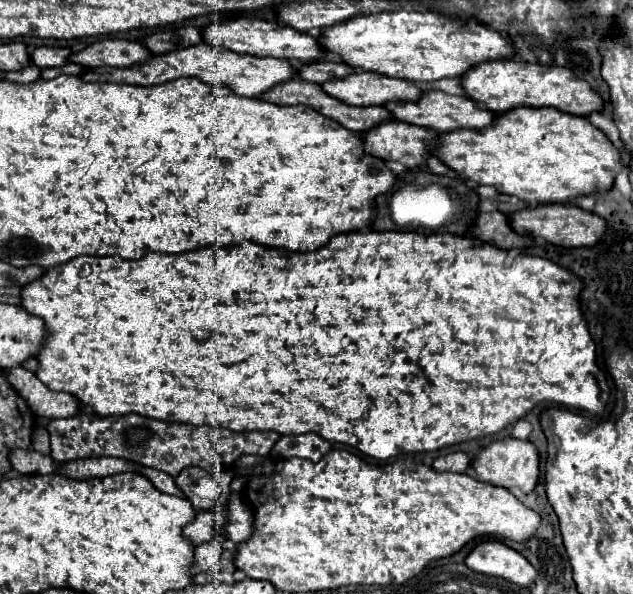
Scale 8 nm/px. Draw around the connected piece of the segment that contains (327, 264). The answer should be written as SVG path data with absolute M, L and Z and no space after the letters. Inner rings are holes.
M367 230L337 234L323 248L297 254L253 242L241 242L229 248L205 246L183 254L153 252L139 260L125 260L117 256L79 256L63 266L47 270L45 278L27 284L21 292L21 304L27 312L41 316L49 330L49 338L37 356L41 364L37 370L39 380L49 390L77 396L83 408L89 408L99 416L123 416L135 412L165 422L183 422L193 426L211 424L235 432L315 432L325 440L353 446L377 460L387 460L401 452L435 452L453 444L497 434L543 402L601 416L605 408L599 406L605 406L605 400L609 398L609 384L605 370L597 364L597 348L579 306L583 286L585 284L579 276L551 260L529 254L517 254L509 260L507 250L479 238L465 238L449 232L427 236L421 232ZM86 265L91 266L91 274L81 275L81 268Z

